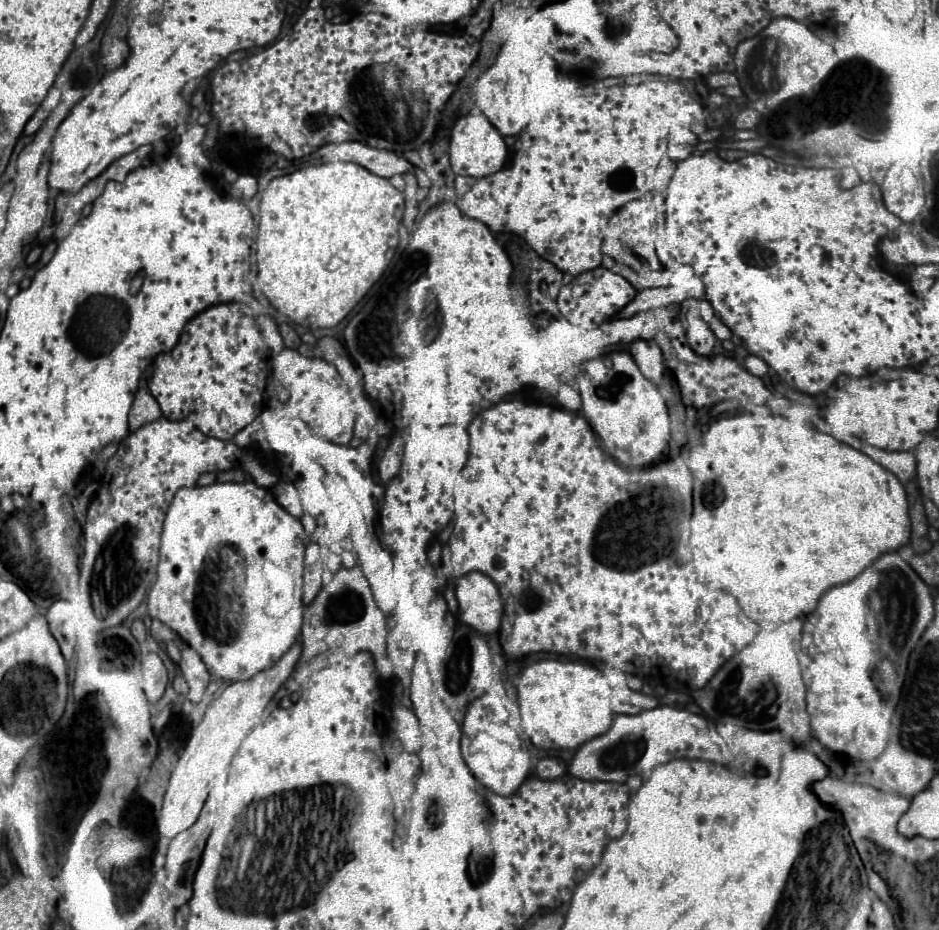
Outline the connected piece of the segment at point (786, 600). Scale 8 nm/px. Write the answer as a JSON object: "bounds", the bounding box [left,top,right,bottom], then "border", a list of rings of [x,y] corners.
{"bounds":[673,413,911,623],"border":[[[739,413],[733,417],[717,419],[709,427],[709,431],[701,437],[701,441],[689,449],[687,467],[691,469],[695,477],[695,487],[693,487],[695,509],[693,509],[693,515],[692,512],[691,514],[684,512],[681,518],[677,518],[677,525],[675,525],[677,527],[673,527],[673,539],[677,541],[677,553],[681,561],[685,563],[685,571],[689,571],[691,579],[695,579],[703,587],[709,587],[713,591],[731,593],[743,607],[745,615],[757,623],[785,623],[785,621],[813,613],[821,595],[829,587],[855,579],[877,557],[889,551],[899,551],[903,545],[909,543],[909,537],[911,537],[907,493],[901,481],[891,471],[883,469],[879,463],[875,463],[865,453],[845,443],[839,443],[831,435],[819,433],[817,429],[809,429],[805,425],[795,425],[781,415],[753,417],[751,413]]]}

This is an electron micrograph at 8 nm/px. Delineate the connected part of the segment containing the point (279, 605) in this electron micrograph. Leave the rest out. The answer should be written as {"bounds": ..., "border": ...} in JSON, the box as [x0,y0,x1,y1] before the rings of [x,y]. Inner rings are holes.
{"bounds":[147,481,305,681],"border":[[[251,481],[245,483],[211,483],[205,487],[183,487],[181,491],[177,491],[175,499],[169,505],[167,517],[165,517],[165,527],[161,529],[159,535],[159,559],[155,565],[155,573],[153,573],[153,581],[151,587],[147,589],[147,607],[149,607],[149,617],[159,619],[161,623],[165,623],[169,629],[173,629],[189,647],[193,647],[199,657],[203,659],[205,667],[219,679],[227,679],[227,681],[247,681],[253,675],[257,675],[259,671],[265,671],[269,667],[273,667],[297,641],[301,635],[301,623],[303,623],[303,555],[305,555],[305,545],[303,545],[303,537],[305,537],[305,529],[301,525],[301,521],[293,515],[289,515],[277,501],[273,491],[263,489]],[[231,553],[235,553],[239,559],[239,577],[233,575],[231,571]]]}

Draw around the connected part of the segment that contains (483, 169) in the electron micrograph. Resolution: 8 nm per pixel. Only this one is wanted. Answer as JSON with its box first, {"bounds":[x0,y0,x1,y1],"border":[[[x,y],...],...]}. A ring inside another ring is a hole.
{"bounds":[449,115,507,177],"border":[[[465,115],[461,117],[451,133],[451,145],[449,145],[449,155],[451,155],[451,169],[455,175],[471,175],[471,177],[487,177],[503,169],[505,159],[507,159],[507,145],[501,137],[501,133],[489,123],[485,115]]]}

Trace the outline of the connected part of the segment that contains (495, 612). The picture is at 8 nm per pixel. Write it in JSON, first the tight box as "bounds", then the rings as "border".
{"bounds":[455,571,503,633],"border":[[[479,571],[467,573],[456,581],[455,594],[459,601],[458,619],[479,633],[499,631],[503,617],[503,599],[495,581]]]}

